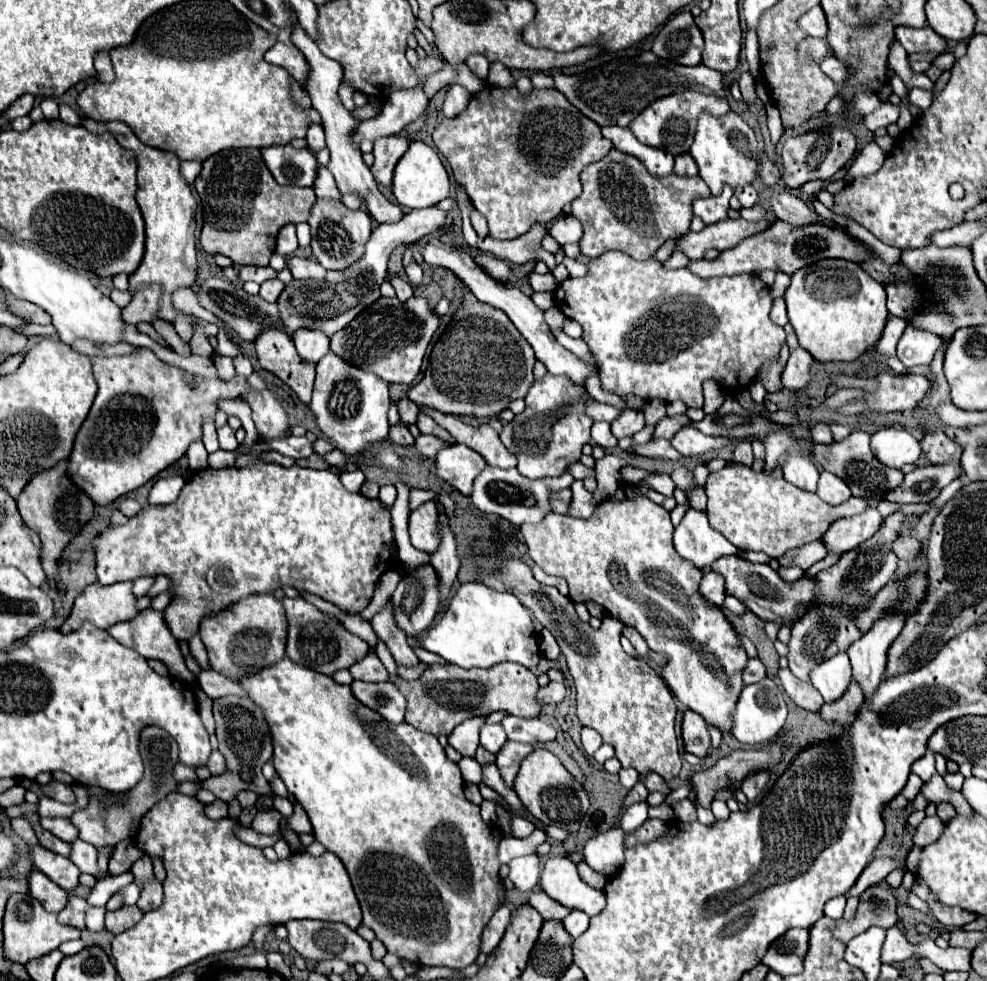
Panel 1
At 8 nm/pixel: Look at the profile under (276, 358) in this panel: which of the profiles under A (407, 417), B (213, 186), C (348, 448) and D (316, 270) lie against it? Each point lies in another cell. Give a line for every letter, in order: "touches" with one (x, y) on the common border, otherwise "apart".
A: apart
B: apart
C: touches (313, 384)
D: apart

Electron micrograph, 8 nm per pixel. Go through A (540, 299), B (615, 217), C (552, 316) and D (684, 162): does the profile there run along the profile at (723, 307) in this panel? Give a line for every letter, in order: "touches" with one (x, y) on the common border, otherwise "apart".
A: touches (554, 298)
B: touches (624, 252)
C: touches (560, 310)
D: apart

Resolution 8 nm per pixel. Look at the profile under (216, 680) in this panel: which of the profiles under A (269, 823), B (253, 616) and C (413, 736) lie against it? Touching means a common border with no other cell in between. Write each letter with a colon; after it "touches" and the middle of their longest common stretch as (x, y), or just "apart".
A: touches (229, 694)
B: touches (222, 674)
C: touches (241, 687)

